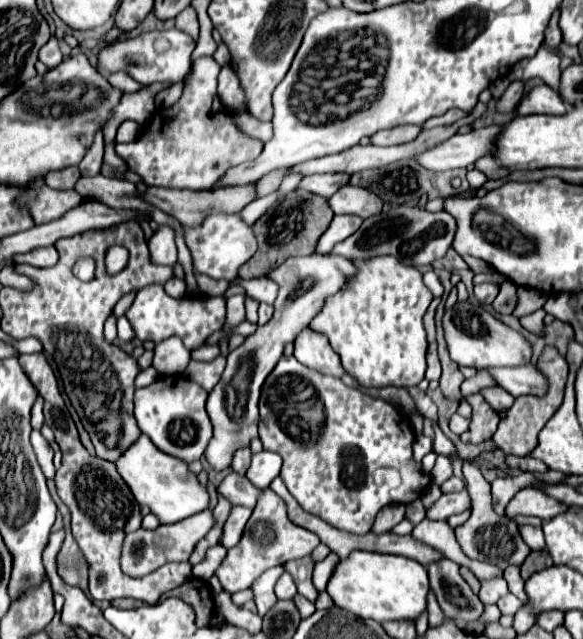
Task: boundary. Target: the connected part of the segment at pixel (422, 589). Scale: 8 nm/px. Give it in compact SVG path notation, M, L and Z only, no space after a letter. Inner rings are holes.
M353 551L347 559L341 559L335 575L329 579L327 593L333 603L361 619L385 621L417 621L427 611L429 595L427 569L409 557L375 555L369 551Z

